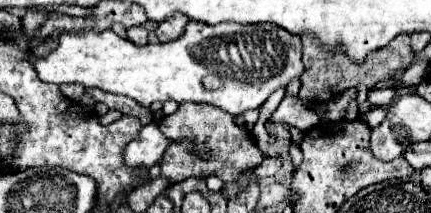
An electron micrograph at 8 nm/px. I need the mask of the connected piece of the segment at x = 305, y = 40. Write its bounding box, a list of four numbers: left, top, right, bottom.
[300,35,412,103]

